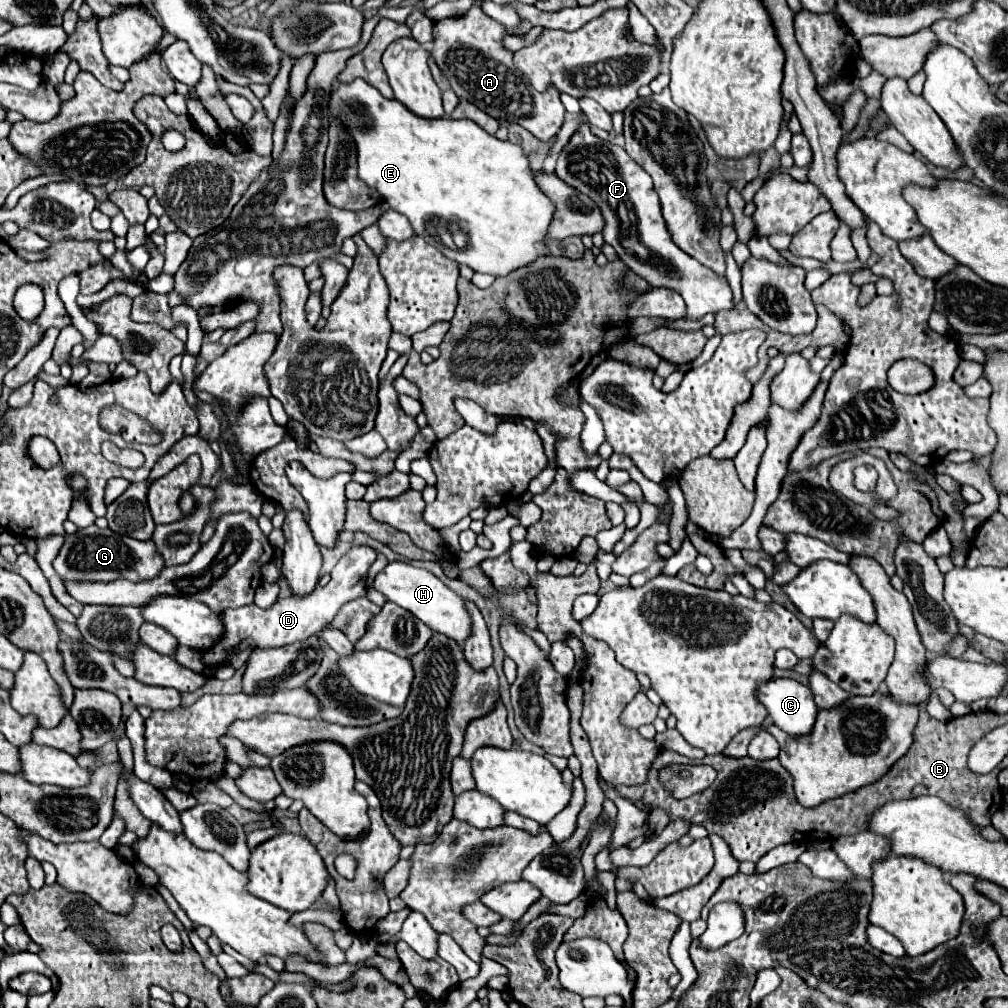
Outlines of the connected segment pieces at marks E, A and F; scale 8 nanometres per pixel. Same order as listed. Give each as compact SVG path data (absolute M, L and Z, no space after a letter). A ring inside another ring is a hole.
M355 78L353 82L335 82L329 102L329 118L341 122L357 146L359 178L377 190L393 210L407 216L415 234L427 238L427 242L433 242L437 250L441 250L447 258L459 264L467 264L475 272L507 276L511 270L521 268L543 254L541 244L545 242L547 226L555 206L537 188L529 160L525 158L519 144L497 140L467 118L417 118L395 98L385 100L385 96L381 96L381 92L369 86L363 78ZM435 216L447 222L455 222L467 234L467 246L463 250L451 250L427 236L425 222Z
M473 6L467 14L463 14L459 18L443 18L433 24L433 52L431 52L431 56L433 56L435 64L441 68L441 72L445 74L451 90L461 100L473 102L479 110L487 112L489 116L493 116L497 120L507 120L507 122L515 122L515 124L523 126L539 140L549 140L559 132L563 118L565 118L565 108L559 100L559 92L553 90L553 86L549 86L549 90L545 90L545 92L531 90L531 86L523 80L521 72L513 66L513 52L503 46L505 34L507 32L501 22L489 18L479 6Z
M581 124L561 150L555 174L569 186L587 194L599 206L605 218L603 238L615 248L627 268L647 282L681 282L681 294L685 294L687 304L685 320L701 320L707 312L733 308L727 280L719 278L707 266L701 266L695 258L689 258L689 254L669 238L653 180L621 146L607 140L599 142L589 130L589 124Z

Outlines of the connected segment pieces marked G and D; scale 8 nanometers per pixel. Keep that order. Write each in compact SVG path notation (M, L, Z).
M93 524L65 538L65 544L53 562L53 568L63 580L113 582L117 578L127 578L131 582L143 582L143 580L151 580L157 574L161 574L161 570L165 568L165 562L161 554L157 554L157 546L153 546L153 538L141 542L129 536L115 534L109 528L101 530Z
M353 544L343 556L341 560L335 564L335 568L331 570L331 580L327 586L315 586L313 594L307 594L305 598L297 598L297 594L291 594L289 598L281 598L277 600L271 608L259 608L255 604L249 606L239 606L233 610L225 610L223 614L219 614L221 624L223 624L223 634L221 638L207 650L201 652L203 664L209 670L215 670L219 666L229 664L229 658L233 654L239 654L243 650L247 650L249 646L255 648L275 648L275 646L287 646L293 642L301 642L317 632L321 632L321 628L333 620L333 616L337 614L337 610L345 604L351 602L359 596L365 596L365 576L369 566L375 562L377 558L377 550L371 546L357 546Z

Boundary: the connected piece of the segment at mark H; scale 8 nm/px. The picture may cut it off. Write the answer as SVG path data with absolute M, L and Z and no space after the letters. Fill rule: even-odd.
M395 560L389 562L373 580L373 588L381 592L389 602L395 602L397 606L409 610L413 616L423 620L433 632L441 632L449 638L455 638L457 642L465 642L465 638L471 632L471 618L467 614L467 608L453 590L449 590L435 574L431 574L425 568L417 568L411 562Z

